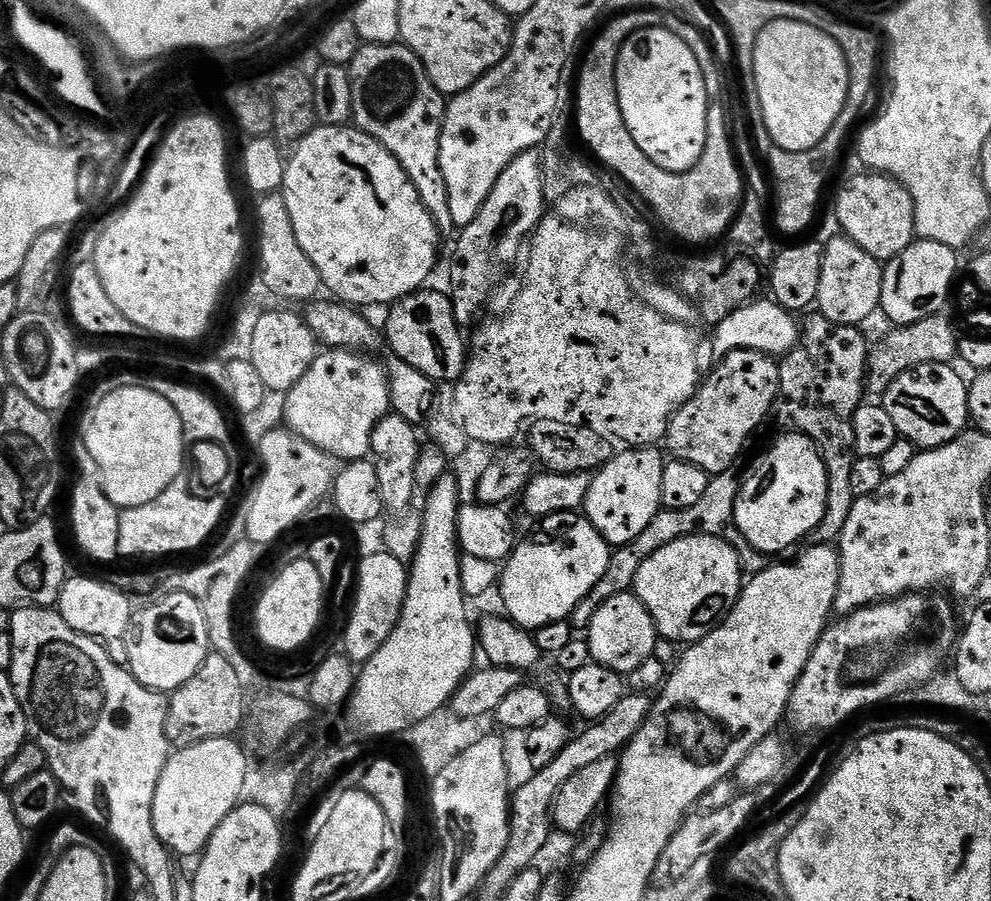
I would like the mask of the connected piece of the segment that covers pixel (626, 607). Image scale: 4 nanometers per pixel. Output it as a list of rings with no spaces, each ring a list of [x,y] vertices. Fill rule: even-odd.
[[[631,591],[617,594],[608,601],[602,602],[586,629],[586,641],[591,659],[610,670],[627,674],[638,670],[657,651],[658,633],[654,618],[646,606]]]

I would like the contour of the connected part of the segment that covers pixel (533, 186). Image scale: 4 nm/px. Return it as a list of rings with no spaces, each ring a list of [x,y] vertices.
[[[531,148],[518,154],[518,158],[514,158],[506,170],[502,170],[498,182],[494,182],[494,190],[490,190],[486,202],[478,210],[478,218],[474,218],[470,226],[459,229],[457,236],[460,237],[452,252],[448,276],[452,279],[450,295],[454,314],[461,326],[477,323],[476,315],[487,302],[496,279],[503,274],[507,264],[515,262],[519,252],[521,255],[526,241],[544,218],[544,204],[546,205],[546,197],[542,156],[537,149]]]

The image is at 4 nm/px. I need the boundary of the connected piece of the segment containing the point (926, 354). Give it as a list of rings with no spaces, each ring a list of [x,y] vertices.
[[[937,314],[922,322],[901,325],[874,349],[869,351],[868,370],[865,375],[865,393],[872,398],[883,397],[885,390],[893,384],[898,374],[917,368],[918,365],[951,363],[958,352],[958,336],[954,334],[949,322]]]

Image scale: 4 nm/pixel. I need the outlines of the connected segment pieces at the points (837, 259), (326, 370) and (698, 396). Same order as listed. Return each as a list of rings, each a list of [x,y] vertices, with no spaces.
[[[836,234],[832,241],[824,244],[822,278],[818,282],[818,298],[815,307],[819,315],[825,316],[831,324],[864,326],[864,323],[880,312],[884,264],[874,259],[862,246],[849,240],[843,234]]]
[[[351,348],[321,351],[310,370],[283,397],[287,431],[318,446],[318,450],[337,461],[365,459],[372,451],[374,426],[390,412],[385,365],[372,359],[376,358]]]
[[[734,350],[730,354],[726,354],[720,361],[720,365],[713,370],[712,373],[707,373],[706,379],[697,387],[695,394],[685,402],[680,409],[672,416],[672,421],[668,423],[668,434],[666,437],[666,445],[668,444],[667,451],[671,453],[675,459],[685,460],[690,462],[694,466],[698,466],[702,470],[706,470],[710,474],[715,474],[717,472],[729,471],[733,466],[732,463],[740,456],[740,451],[748,444],[748,439],[755,434],[760,428],[760,423],[764,419],[768,420],[773,404],[775,402],[776,395],[780,393],[780,366],[779,363],[773,357],[768,356],[765,352],[755,352],[754,350]]]

